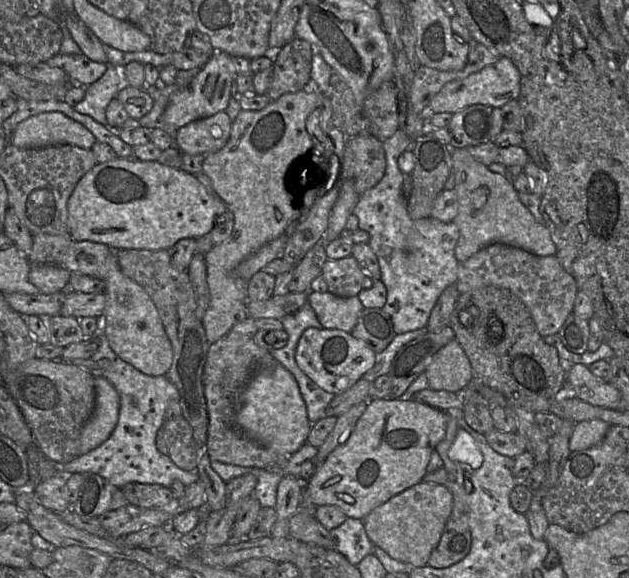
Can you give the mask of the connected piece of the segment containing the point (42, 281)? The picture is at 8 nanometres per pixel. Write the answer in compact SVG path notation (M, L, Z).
M73 241L61 265L32 265L28 279L40 293L55 294L69 288L71 274L89 275L104 281L106 304L101 319L102 332L114 353L146 375L165 375L173 360L171 342L153 300L139 284L122 273L116 251L102 243Z

